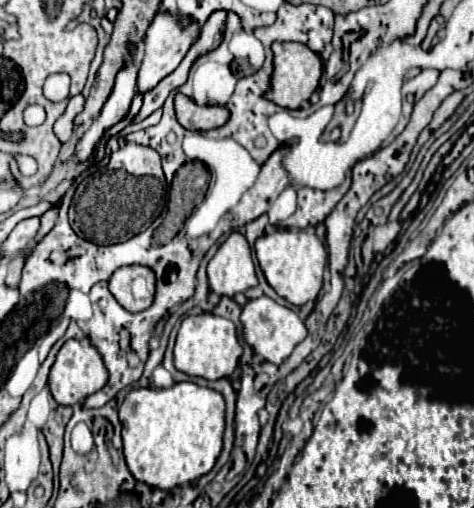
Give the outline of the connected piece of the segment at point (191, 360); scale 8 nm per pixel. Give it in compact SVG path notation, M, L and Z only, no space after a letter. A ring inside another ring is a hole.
M214 313L190 315L182 321L174 347L174 365L178 371L190 377L204 377L210 381L230 377L238 367L238 359L242 355L242 347L236 337L236 325L230 319L218 317Z

